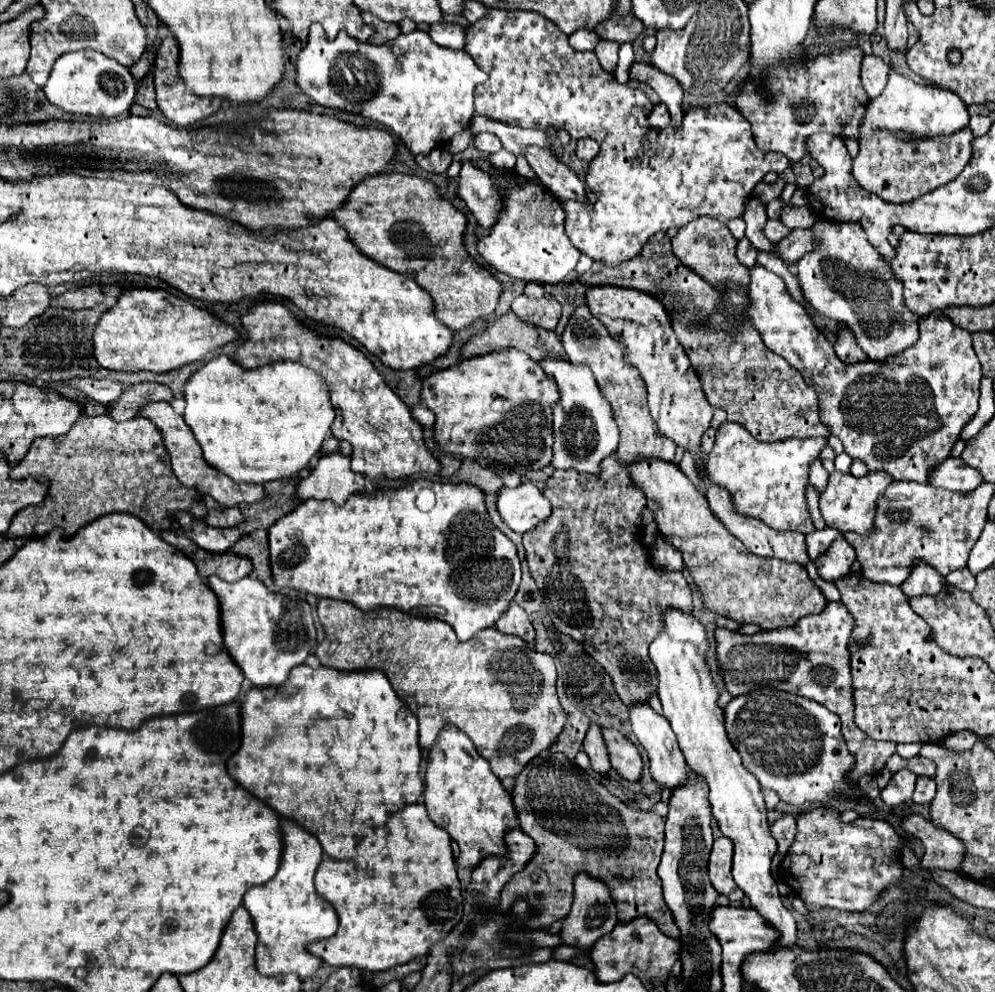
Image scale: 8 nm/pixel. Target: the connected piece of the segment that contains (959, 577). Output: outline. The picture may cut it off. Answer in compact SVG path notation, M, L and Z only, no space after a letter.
M967 568L957 570L957 572L951 572L951 574L945 576L945 582L970 593L976 586L975 576Z

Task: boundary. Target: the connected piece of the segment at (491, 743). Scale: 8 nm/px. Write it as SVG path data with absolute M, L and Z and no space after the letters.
M331 598L319 600L317 614L325 630L325 640L315 650L319 662L339 670L383 670L397 696L407 702L419 720L419 748L423 752L431 750L441 728L451 724L473 740L477 752L491 764L493 774L503 780L507 776L519 776L525 764L547 750L561 734L565 714L555 694L555 662L549 654L531 650L531 646L517 636L507 636L491 626L471 640L459 642L453 628L437 618L423 620L389 608L385 608L385 616L379 618L377 612L363 612L349 602Z

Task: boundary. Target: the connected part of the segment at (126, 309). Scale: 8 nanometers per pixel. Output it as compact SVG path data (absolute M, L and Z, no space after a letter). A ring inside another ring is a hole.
M139 288L123 292L117 304L99 318L93 330L93 358L101 368L115 372L149 370L163 374L203 360L237 338L237 332L229 324L217 320L207 310L195 308L191 302L179 300L165 290Z

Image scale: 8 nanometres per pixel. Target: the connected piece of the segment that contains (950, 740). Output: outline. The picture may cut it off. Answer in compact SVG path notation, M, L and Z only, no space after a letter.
M955 732L955 734L951 734L951 736L947 736L943 742L941 742L941 746L945 746L945 748L949 748L949 750L953 750L953 752L965 752L965 750L969 750L969 748L973 748L973 744L977 742L979 738L973 734L973 732Z

